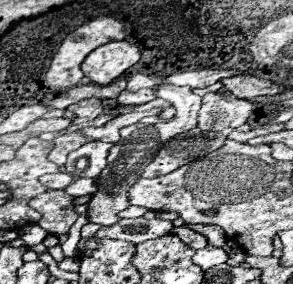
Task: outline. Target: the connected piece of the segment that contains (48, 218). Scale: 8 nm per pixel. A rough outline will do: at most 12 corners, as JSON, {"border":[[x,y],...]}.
{"border":[[45,191],[29,205],[39,227],[65,235],[79,217],[65,191]]}

